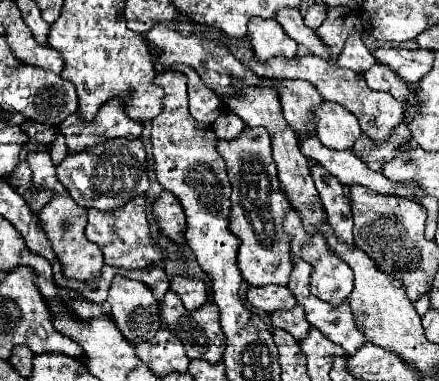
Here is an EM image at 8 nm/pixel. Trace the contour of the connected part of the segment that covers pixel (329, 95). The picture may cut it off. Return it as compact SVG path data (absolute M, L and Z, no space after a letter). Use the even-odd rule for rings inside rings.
M233 48L233 54L239 60L245 60L245 64L249 64L249 68L253 72L257 72L257 76L263 78L301 78L311 82L323 100L331 100L331 102L339 102L341 106L345 106L349 112L353 112L361 124L361 130L371 138L371 140L389 140L393 136L395 126L399 126L403 122L405 116L405 106L401 102L397 102L393 96L389 96L387 92L375 92L369 90L365 78L353 70L345 70L345 68L333 68L329 62L321 60L319 56L295 56L295 58L273 58L267 60L265 64L261 64L251 50L247 48Z

